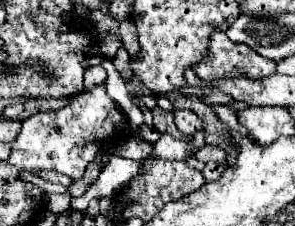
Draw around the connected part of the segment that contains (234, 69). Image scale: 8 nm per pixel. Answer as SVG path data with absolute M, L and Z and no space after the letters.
M216 31L210 37L210 51L212 57L204 63L198 63L194 67L194 73L202 81L220 81L224 77L250 77L250 79L262 79L272 73L276 73L276 61L266 59L246 47L244 43L234 43L228 39L226 33Z

